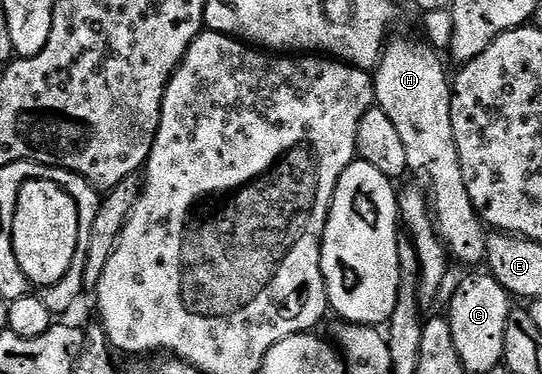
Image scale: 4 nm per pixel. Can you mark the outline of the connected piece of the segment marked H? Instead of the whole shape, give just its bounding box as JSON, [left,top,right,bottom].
[373,40,489,265]

